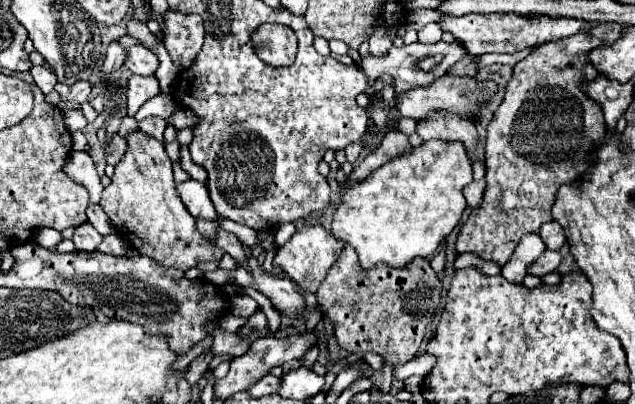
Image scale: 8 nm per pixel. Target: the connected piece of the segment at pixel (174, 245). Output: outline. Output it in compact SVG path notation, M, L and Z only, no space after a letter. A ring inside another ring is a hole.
M138 130L128 134L126 142L126 154L116 164L112 184L104 188L100 202L118 234L140 254L164 262L164 266L178 266L180 270L190 270L200 262L222 260L224 250L210 244L198 232L196 220L190 218L190 212L180 200L164 144Z

